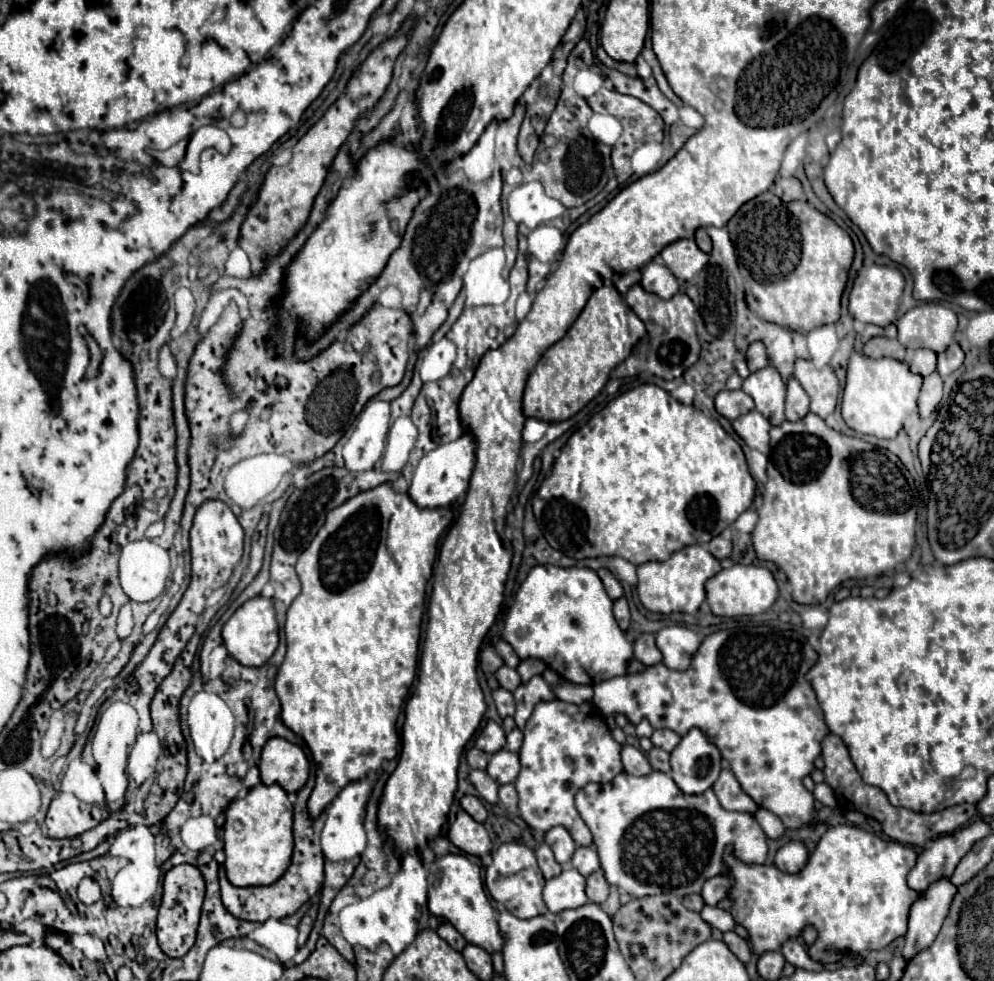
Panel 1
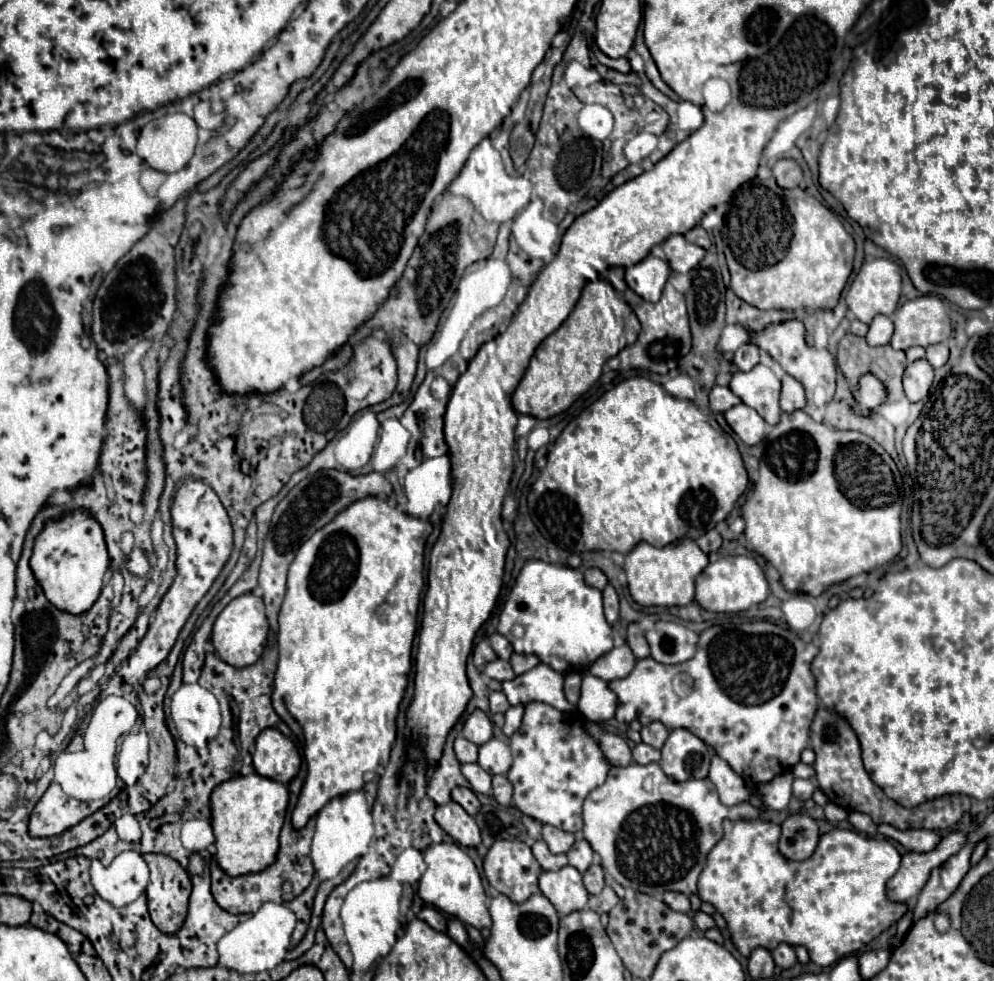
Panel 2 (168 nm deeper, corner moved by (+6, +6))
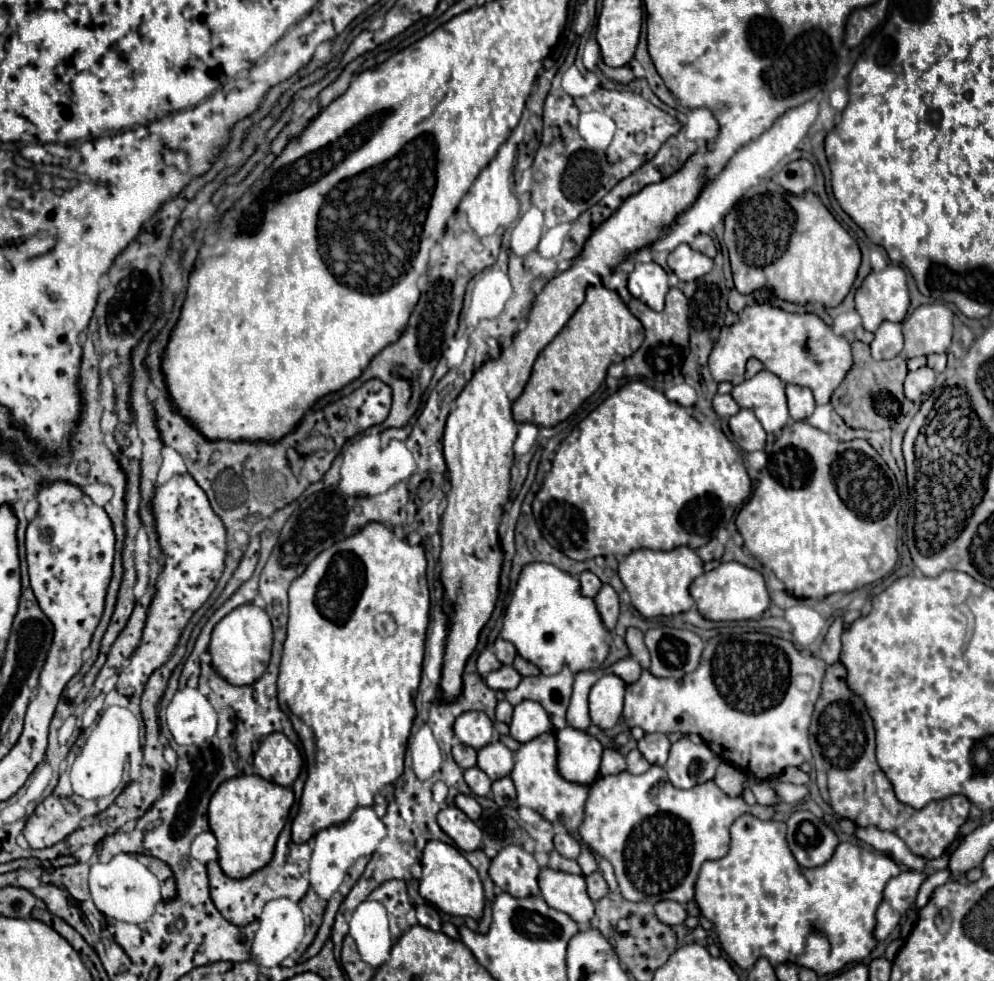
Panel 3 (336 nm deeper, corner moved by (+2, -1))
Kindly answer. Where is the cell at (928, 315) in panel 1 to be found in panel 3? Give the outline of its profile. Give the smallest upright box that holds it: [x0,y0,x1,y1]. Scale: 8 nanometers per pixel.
[901,304,953,356]

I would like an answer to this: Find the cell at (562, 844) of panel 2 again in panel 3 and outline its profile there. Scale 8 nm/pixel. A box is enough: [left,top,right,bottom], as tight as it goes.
[553,832,581,860]

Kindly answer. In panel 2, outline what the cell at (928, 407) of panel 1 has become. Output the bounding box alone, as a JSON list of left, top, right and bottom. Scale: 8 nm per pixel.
[903,359,933,401]

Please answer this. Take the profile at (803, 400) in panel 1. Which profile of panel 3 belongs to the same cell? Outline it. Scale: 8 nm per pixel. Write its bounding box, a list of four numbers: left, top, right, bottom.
[787,386,815,420]

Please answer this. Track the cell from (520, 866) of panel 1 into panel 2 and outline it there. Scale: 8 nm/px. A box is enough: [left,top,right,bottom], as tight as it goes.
[483,841,541,901]

